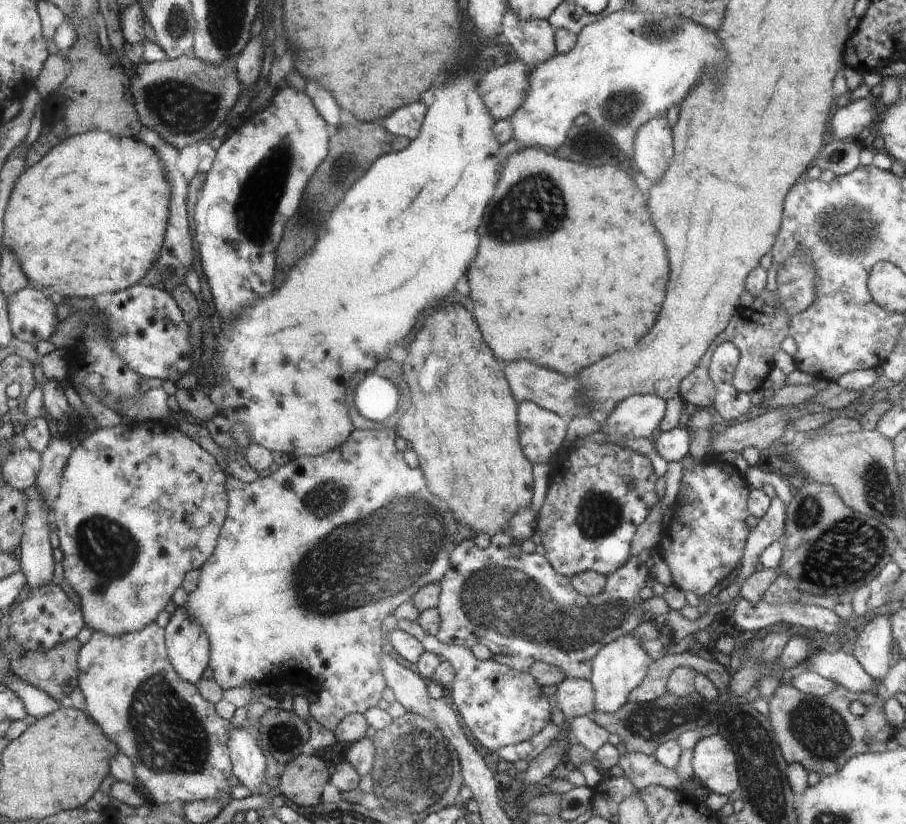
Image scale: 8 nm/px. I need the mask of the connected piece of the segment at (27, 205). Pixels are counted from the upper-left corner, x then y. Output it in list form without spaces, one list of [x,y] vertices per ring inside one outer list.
[[[90,131],[88,134],[76,135],[76,138],[66,139],[62,144],[56,146],[46,158],[43,158],[38,164],[29,166],[26,172],[18,179],[8,212],[6,212],[6,234],[4,237],[4,246],[8,250],[14,250],[26,274],[30,276],[32,283],[42,290],[53,296],[55,299],[76,300],[78,298],[90,298],[108,292],[126,291],[149,281],[153,270],[156,268],[158,261],[162,258],[164,245],[167,241],[168,227],[171,221],[171,202],[174,188],[168,179],[168,170],[162,162],[162,156],[158,150],[150,147],[144,141],[130,136],[116,136],[106,131]]]

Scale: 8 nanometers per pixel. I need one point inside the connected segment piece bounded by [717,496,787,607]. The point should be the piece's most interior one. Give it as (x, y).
(770, 528)

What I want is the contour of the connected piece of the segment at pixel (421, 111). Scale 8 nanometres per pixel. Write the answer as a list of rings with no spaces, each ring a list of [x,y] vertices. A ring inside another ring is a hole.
[[[418,102],[410,106],[402,106],[396,114],[381,119],[381,125],[395,137],[415,140],[422,131],[423,121],[426,120],[427,108]]]

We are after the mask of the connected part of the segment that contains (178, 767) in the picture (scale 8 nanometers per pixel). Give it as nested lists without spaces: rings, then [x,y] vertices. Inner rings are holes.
[[[152,622],[150,626],[146,626],[140,632],[134,634],[126,634],[126,636],[112,636],[107,631],[100,632],[95,630],[91,636],[91,640],[84,644],[84,648],[80,651],[79,656],[80,666],[80,684],[81,690],[85,695],[86,711],[89,715],[102,726],[104,732],[108,730],[108,736],[120,746],[120,750],[126,756],[132,758],[132,762],[136,765],[138,772],[138,780],[140,785],[150,797],[153,797],[158,802],[173,804],[176,801],[202,801],[217,799],[224,806],[232,799],[232,789],[235,781],[232,778],[232,757],[231,757],[231,734],[232,722],[226,720],[219,712],[217,705],[209,700],[206,700],[200,692],[200,687],[188,680],[184,680],[180,676],[180,672],[176,670],[175,663],[172,662],[172,656],[168,650],[167,642],[167,627],[162,628],[158,622]]]

